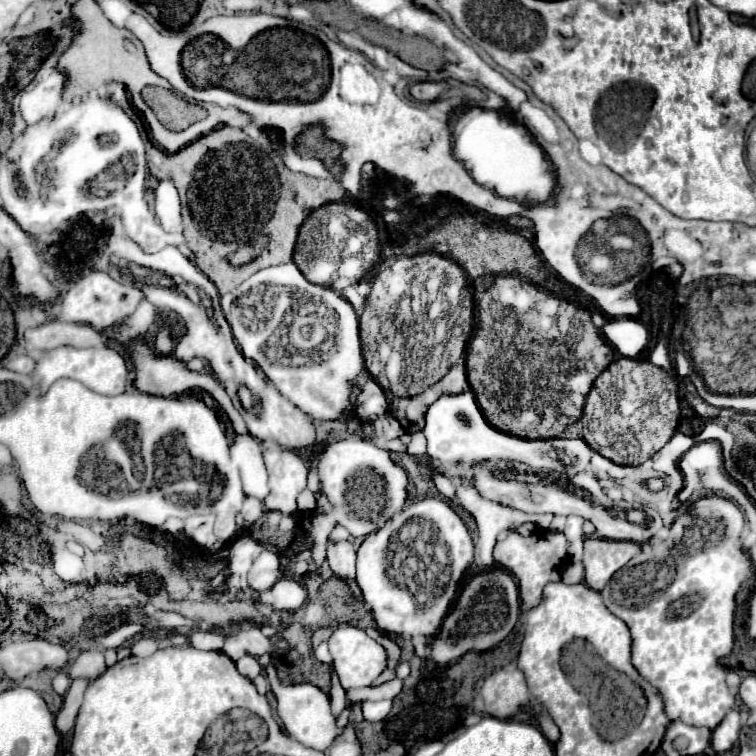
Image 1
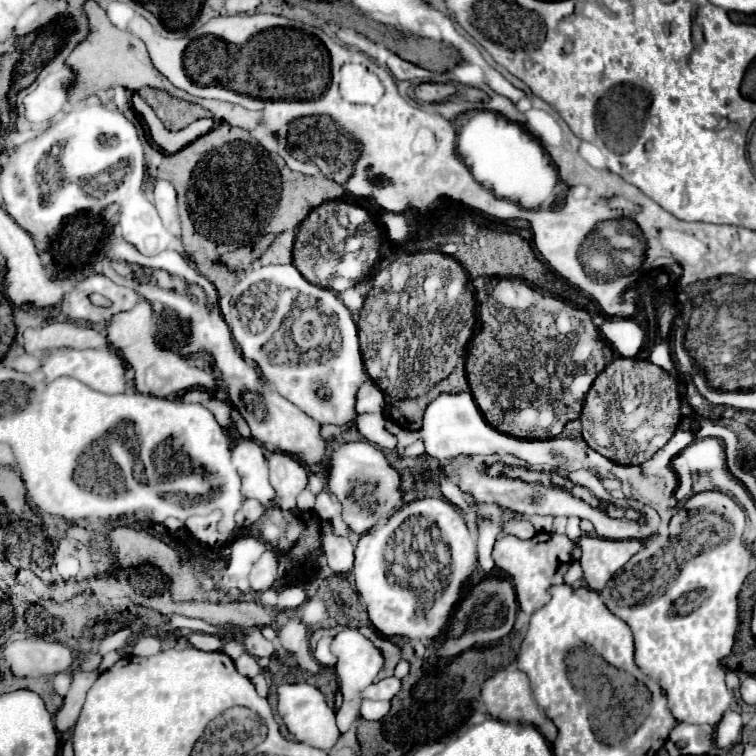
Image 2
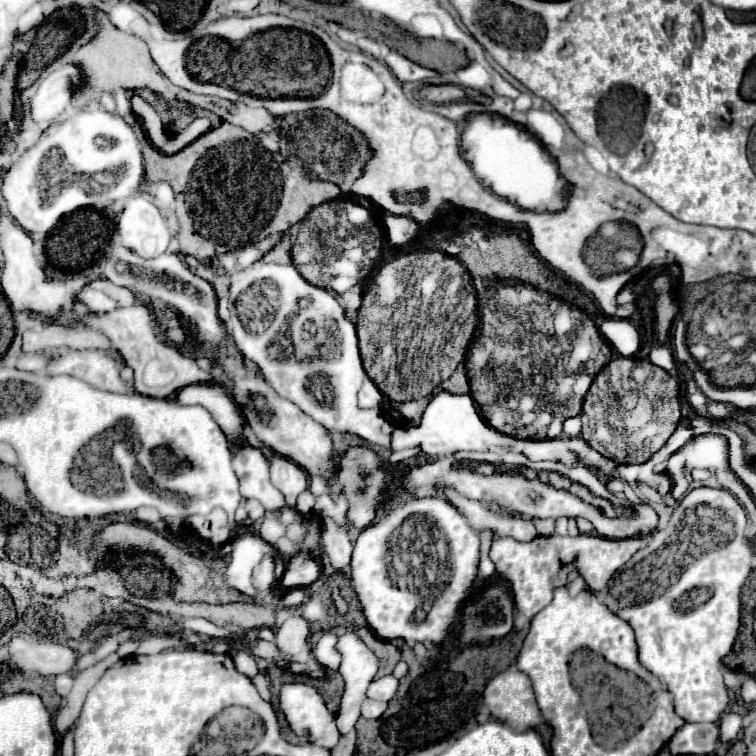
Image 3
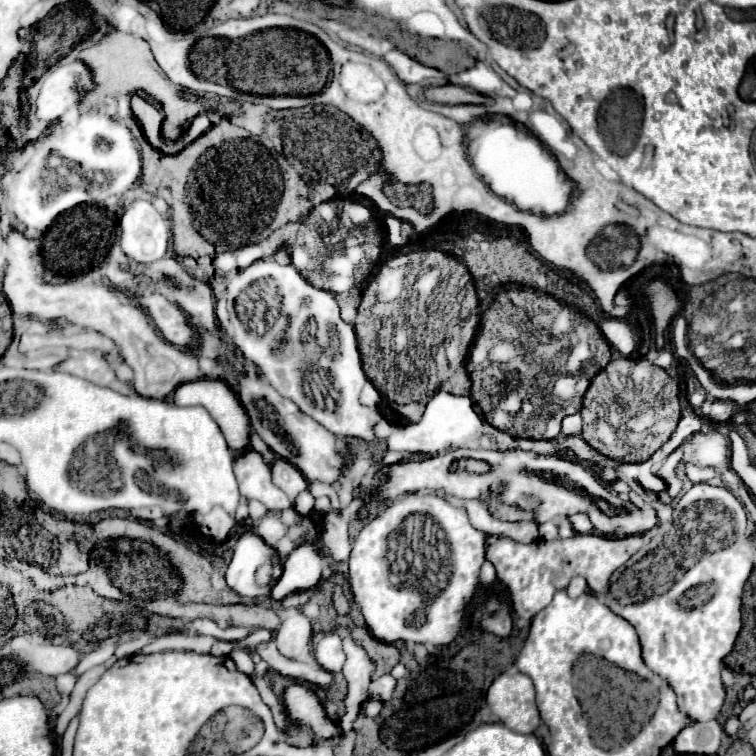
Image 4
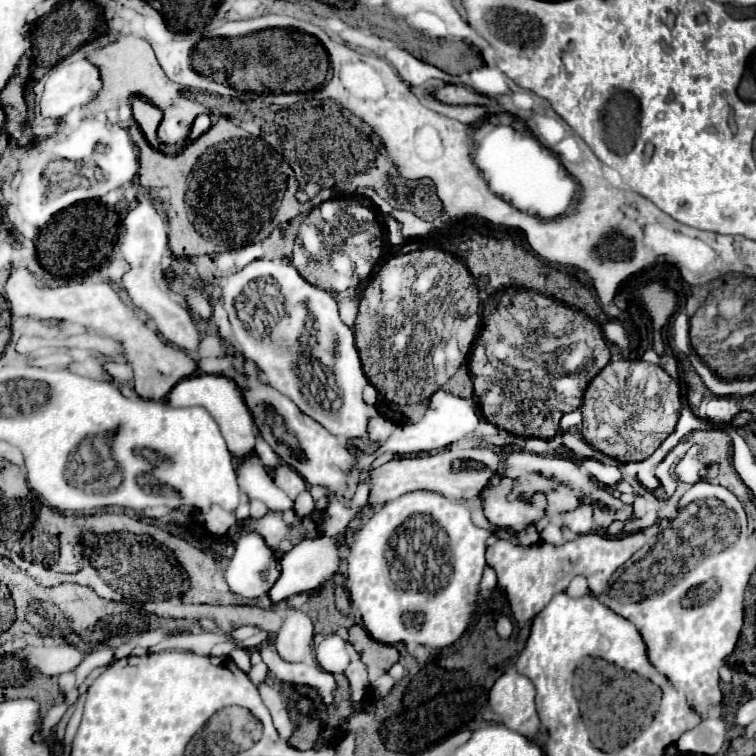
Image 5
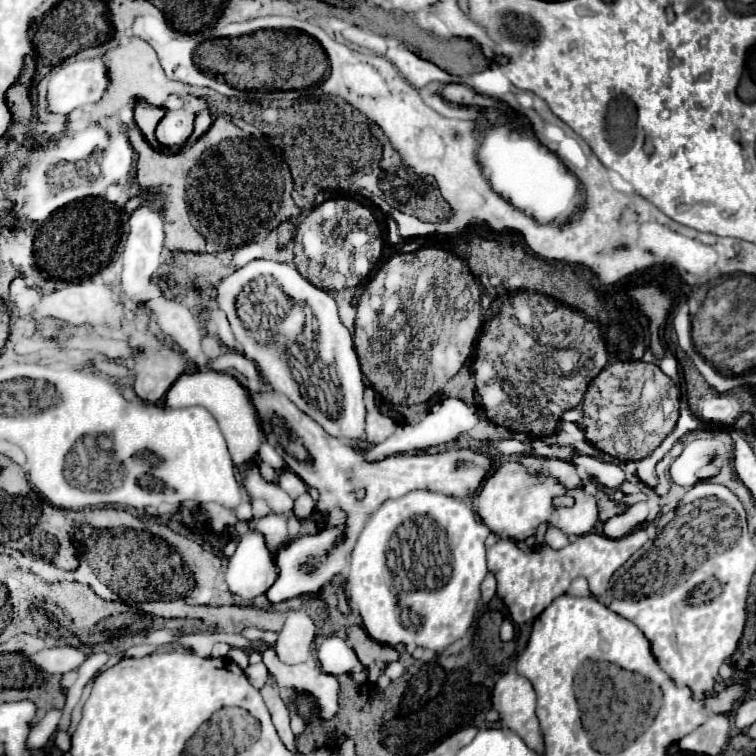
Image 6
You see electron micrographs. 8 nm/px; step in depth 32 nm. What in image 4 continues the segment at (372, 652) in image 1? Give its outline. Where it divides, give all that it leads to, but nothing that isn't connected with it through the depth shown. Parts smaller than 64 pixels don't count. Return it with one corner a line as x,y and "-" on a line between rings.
350,634
342,638
342,650
346,654
342,674
348,682
348,692
344,698
344,714
338,718
338,730
342,734
348,734
352,730
352,722
360,714
362,702
368,698
368,686
372,682
370,676
376,664

